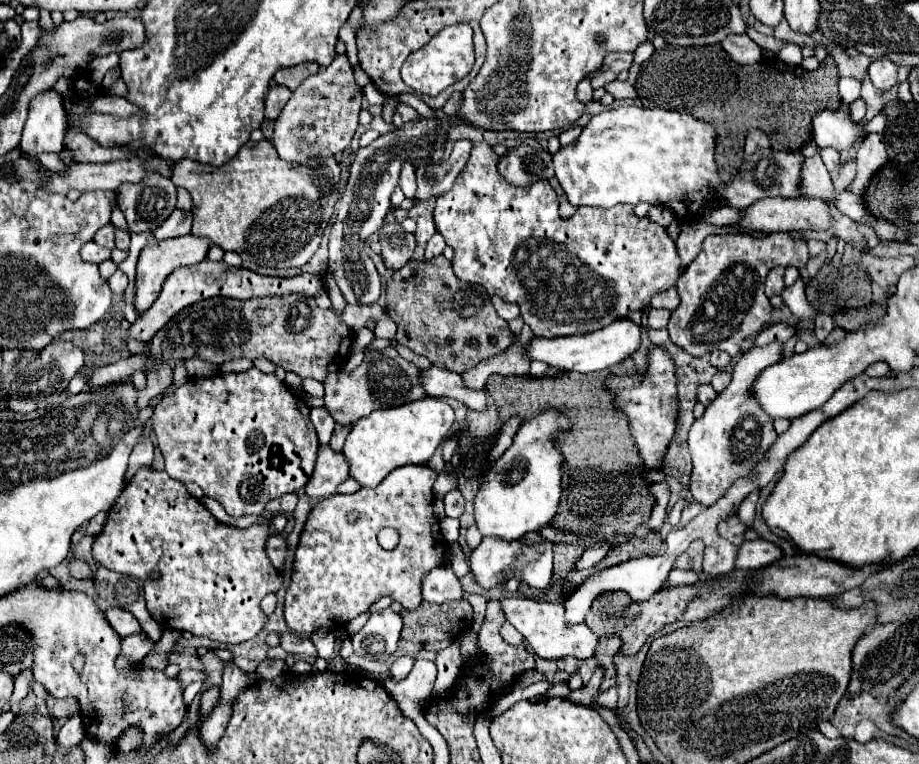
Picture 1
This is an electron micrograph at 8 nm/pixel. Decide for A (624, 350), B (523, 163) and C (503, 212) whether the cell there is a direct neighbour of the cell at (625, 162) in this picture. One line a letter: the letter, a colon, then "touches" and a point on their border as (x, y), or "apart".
A: apart
B: touches (552, 166)
C: touches (606, 207)

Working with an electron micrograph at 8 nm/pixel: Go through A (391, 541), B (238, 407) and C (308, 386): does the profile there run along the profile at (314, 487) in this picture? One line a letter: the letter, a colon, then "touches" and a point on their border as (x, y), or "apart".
A: apart
B: touches (312, 466)
C: apart

